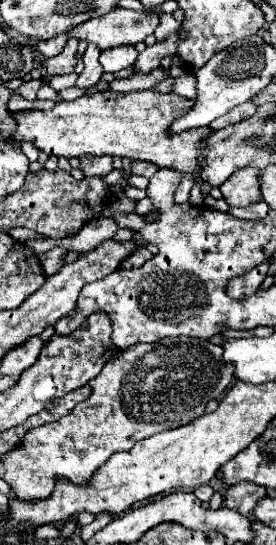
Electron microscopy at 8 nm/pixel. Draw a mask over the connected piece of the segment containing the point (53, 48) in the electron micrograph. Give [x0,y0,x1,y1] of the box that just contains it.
[29,34,67,56]

